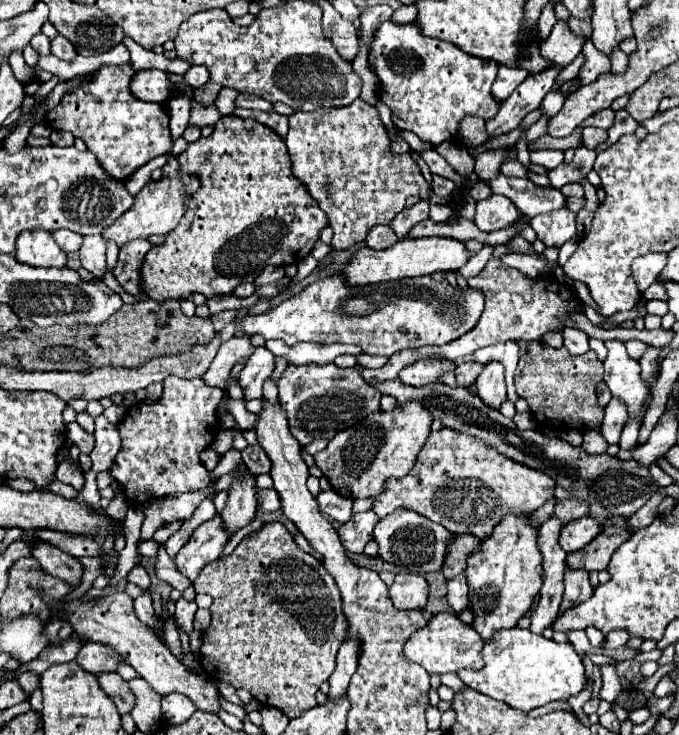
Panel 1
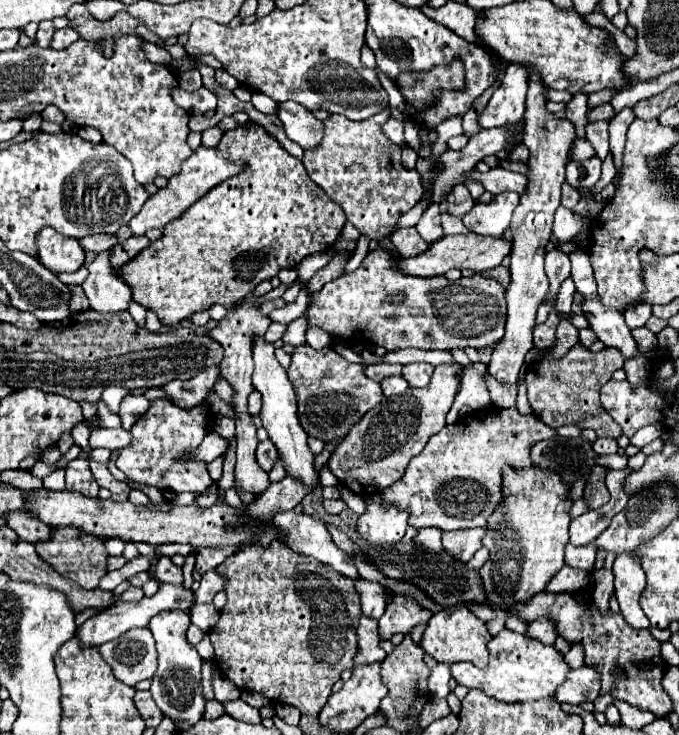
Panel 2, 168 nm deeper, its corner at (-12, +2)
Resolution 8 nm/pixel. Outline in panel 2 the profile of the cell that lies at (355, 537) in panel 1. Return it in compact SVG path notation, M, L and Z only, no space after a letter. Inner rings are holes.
M378 496L366 498L366 512L358 518L358 532L366 542L392 544L402 540L408 528L408 510L400 510Z

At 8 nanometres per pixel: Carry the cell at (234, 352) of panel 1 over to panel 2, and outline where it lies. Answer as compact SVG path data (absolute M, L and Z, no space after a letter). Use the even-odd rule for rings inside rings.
M210 366L206 370L202 370L196 378L188 380L188 382L168 382L164 386L164 392L168 394L168 400L182 406L182 408L192 408L196 406L196 402L204 402L208 392L212 392L212 386L216 382L218 376L218 366Z

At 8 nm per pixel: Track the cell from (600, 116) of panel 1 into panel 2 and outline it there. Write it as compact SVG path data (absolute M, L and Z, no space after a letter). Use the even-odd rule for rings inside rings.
M600 104L600 106L596 106L594 110L590 110L588 108L588 120L592 122L592 120L610 120L610 116L612 116L612 106L610 104Z

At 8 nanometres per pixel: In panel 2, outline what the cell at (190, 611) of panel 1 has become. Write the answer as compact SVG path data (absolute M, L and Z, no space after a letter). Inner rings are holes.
M210 570L210 572L202 574L200 588L194 592L196 602L212 602L212 598L222 590L224 590L224 578L216 570Z

